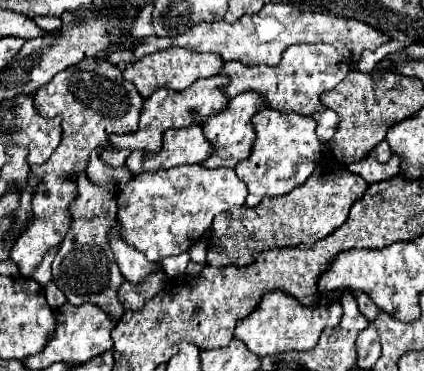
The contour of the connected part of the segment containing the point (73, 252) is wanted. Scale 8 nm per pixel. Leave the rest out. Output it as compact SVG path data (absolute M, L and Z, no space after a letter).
M80 175L76 183L80 183L80 199L76 199L76 211L72 211L76 215L76 223L72 223L68 235L64 237L64 243L58 247L56 259L52 263L52 277L60 291L64 291L68 303L94 303L114 319L120 319L124 307L118 301L118 287L122 285L124 277L106 239L108 227L112 227L112 223L116 221L116 195L106 187L92 185L86 175Z

